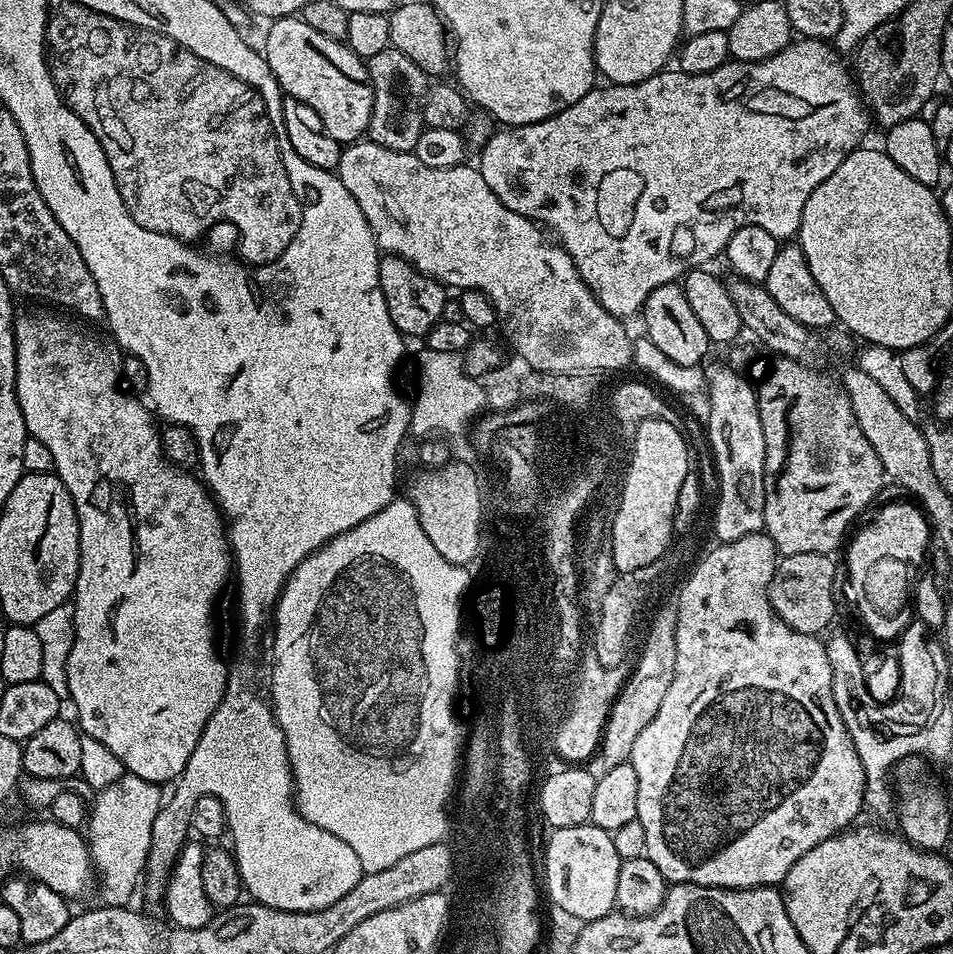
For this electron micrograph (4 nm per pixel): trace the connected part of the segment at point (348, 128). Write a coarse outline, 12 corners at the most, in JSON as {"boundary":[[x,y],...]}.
{"boundary":[[299,15],[267,25],[285,97],[342,146],[374,110],[365,61]]}

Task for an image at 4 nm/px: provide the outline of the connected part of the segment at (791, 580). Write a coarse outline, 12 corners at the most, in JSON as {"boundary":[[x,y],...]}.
{"boundary":[[823,552],[777,563],[777,618],[816,636],[836,612],[836,564]]}

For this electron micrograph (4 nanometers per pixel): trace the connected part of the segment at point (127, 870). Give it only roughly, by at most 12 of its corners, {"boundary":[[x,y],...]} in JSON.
{"boundary":[[161,785],[95,793],[88,852],[103,903],[129,903],[152,852]]}

